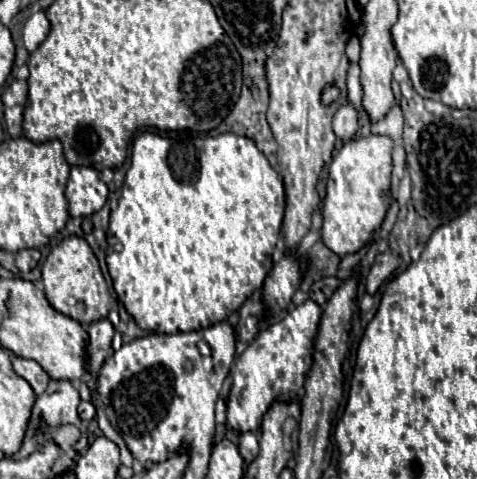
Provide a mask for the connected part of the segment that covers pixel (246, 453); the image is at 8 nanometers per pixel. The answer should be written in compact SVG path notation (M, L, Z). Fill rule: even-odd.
M246 432L246 434L240 436L240 444L238 444L238 448L240 448L242 458L244 458L246 462L252 462L252 460L258 456L258 450L260 450L260 446L258 446L258 438L256 438L252 432Z

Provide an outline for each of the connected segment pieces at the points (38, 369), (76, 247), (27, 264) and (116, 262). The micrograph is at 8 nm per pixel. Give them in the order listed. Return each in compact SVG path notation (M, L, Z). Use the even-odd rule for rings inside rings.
M16 358L14 360L14 372L18 376L22 376L30 386L32 390L36 392L36 396L40 396L46 388L48 388L48 382L50 382L50 376L42 370L42 366L34 360L26 360L26 358Z
M68 236L58 246L54 246L41 266L41 281L48 302L58 312L74 318L82 326L88 326L90 322L108 316L110 310L108 286L102 276L98 260L84 238Z
M20 250L16 254L16 266L22 274L30 272L38 262L40 262L40 252L38 250Z
M152 132L138 134L132 142L132 158L124 178L122 194L118 206L110 213L108 226L106 262L108 262L108 272L114 280L114 290L118 294L118 300L124 304L124 308L140 328L152 332L164 332L164 334L192 332L228 320L228 316L234 310L238 310L254 290L262 288L264 278L272 268L272 252L278 242L276 234L280 232L282 226L284 206L286 206L286 192L282 178L270 166L266 156L256 148L256 144L246 136L236 136L232 132L226 132L218 136L184 136L178 140L170 140Z

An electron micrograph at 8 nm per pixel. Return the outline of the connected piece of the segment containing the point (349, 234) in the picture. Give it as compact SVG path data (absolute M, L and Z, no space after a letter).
M364 136L358 140L346 142L330 164L330 182L326 188L324 208L322 208L322 228L320 238L326 248L338 256L358 252L370 238L370 234L382 224L386 210L390 206L390 172L392 172L392 140L388 136Z

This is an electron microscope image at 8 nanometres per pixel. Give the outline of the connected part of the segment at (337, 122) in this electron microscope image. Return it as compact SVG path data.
M352 102L342 104L334 114L334 134L338 140L348 140L358 130L358 112Z

